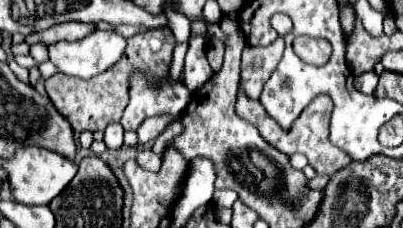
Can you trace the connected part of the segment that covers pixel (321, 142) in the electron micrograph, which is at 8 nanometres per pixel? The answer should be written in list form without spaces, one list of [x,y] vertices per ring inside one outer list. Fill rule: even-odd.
[[[238,93],[238,103],[236,103],[236,113],[238,117],[246,119],[248,123],[252,123],[260,135],[278,151],[282,151],[284,155],[292,155],[292,153],[302,153],[308,157],[310,165],[316,169],[318,175],[332,175],[334,171],[340,171],[342,167],[346,167],[352,159],[346,157],[344,151],[336,149],[330,141],[328,141],[328,121],[330,121],[330,99],[326,95],[316,97],[306,109],[304,113],[298,117],[298,121],[294,121],[294,125],[286,131],[282,129],[278,123],[274,123],[274,119],[264,111],[264,107],[260,105],[260,101],[252,101],[248,97],[244,97],[242,93]]]

